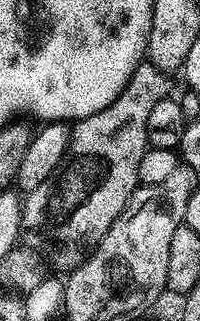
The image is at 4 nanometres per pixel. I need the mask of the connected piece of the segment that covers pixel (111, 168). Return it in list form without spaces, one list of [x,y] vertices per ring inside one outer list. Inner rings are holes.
[[[142,61],[137,71],[130,77],[129,83],[115,97],[111,105],[107,105],[99,113],[89,115],[86,119],[78,119],[72,124],[69,147],[65,150],[65,158],[60,167],[48,175],[37,188],[24,196],[23,203],[33,216],[28,216],[27,223],[34,227],[33,239],[39,246],[49,246],[49,255],[53,258],[53,267],[62,273],[74,271],[80,263],[84,263],[87,253],[92,252],[97,242],[111,229],[111,225],[123,213],[139,184],[139,161],[143,161],[143,153],[149,147],[147,141],[147,113],[158,101],[170,98],[170,76],[160,71],[156,65]],[[45,211],[45,219],[37,215]]]

